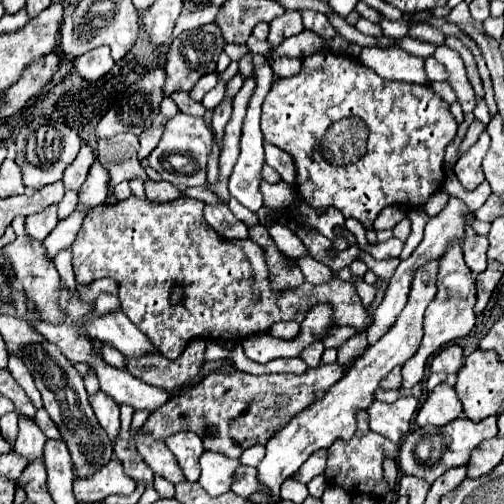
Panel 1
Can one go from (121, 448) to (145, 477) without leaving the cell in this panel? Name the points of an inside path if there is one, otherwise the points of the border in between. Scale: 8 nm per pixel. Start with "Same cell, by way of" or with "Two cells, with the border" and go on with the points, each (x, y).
Same cell, by way of (132, 464)

